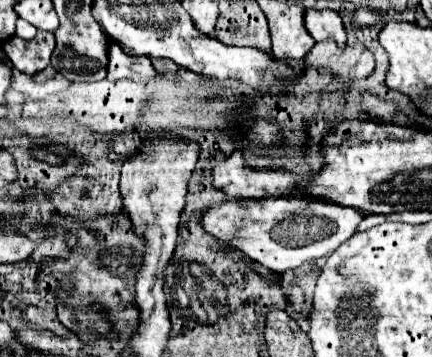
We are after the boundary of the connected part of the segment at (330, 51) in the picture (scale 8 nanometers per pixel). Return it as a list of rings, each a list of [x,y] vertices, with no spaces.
[[[331,41],[315,43],[305,61],[307,69],[325,71],[339,79],[365,79],[375,65],[373,55],[363,45],[345,45],[343,49],[335,49]]]

